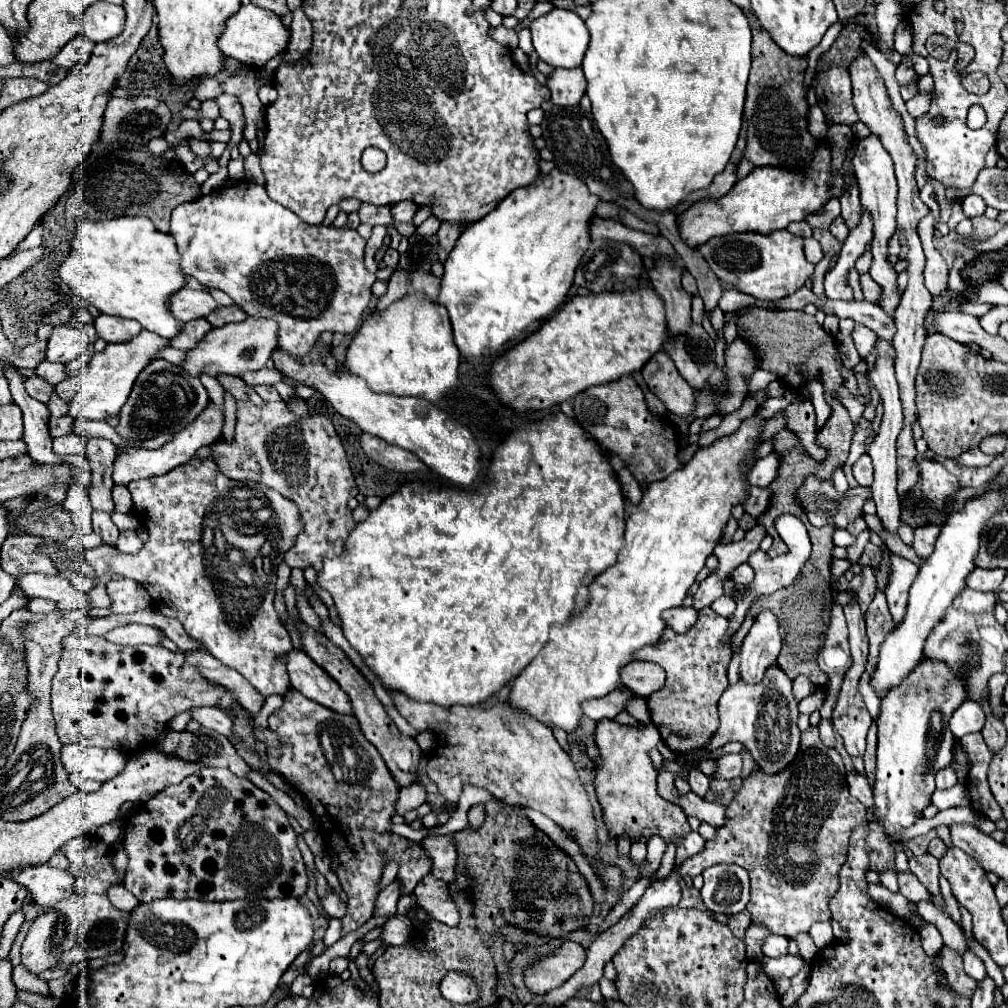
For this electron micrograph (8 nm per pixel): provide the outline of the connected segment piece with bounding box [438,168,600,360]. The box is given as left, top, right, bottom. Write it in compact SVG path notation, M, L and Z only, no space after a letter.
M554 168L550 174L540 174L532 186L514 190L496 210L492 210L492 214L488 214L488 218L480 218L480 222L472 222L472 226L464 228L444 262L438 296L438 302L446 306L450 314L454 340L464 358L472 360L486 352L496 354L508 340L520 336L560 308L574 282L576 266L590 246L588 218L592 218L598 202L600 198L590 194L580 178Z

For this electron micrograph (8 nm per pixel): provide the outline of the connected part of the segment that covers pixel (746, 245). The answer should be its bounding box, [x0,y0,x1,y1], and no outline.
[696,230,814,300]

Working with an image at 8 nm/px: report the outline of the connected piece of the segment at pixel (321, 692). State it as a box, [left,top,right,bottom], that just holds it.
[286,650,352,714]

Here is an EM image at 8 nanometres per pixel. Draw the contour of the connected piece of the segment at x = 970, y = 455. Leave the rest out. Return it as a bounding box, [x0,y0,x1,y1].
[956,448,996,468]

